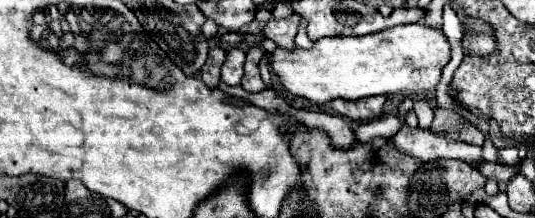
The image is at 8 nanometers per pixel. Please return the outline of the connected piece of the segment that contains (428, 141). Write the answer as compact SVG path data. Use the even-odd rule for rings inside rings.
M406 95L399 108L399 118L403 127L401 133L393 137L393 145L399 153L411 155L421 161L439 161L439 159L459 159L459 161L483 161L481 147L467 145L461 141L449 141L443 137L435 137L431 131L417 131L407 127L405 114L413 108L414 100Z

